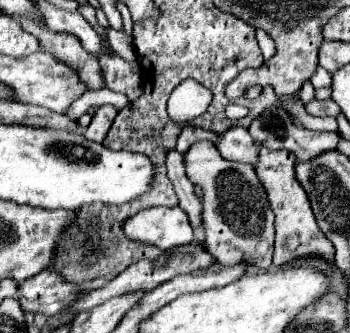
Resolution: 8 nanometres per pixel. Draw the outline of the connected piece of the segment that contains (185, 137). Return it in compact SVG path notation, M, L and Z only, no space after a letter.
M186 124L186 126L182 128L182 132L180 132L180 136L178 136L176 150L184 154L184 152L188 150L188 146L192 146L192 144L194 144L194 142L198 142L198 140L208 140L208 142L212 142L212 144L216 146L218 134L208 132L208 130L202 130L202 128L194 128L194 126Z

